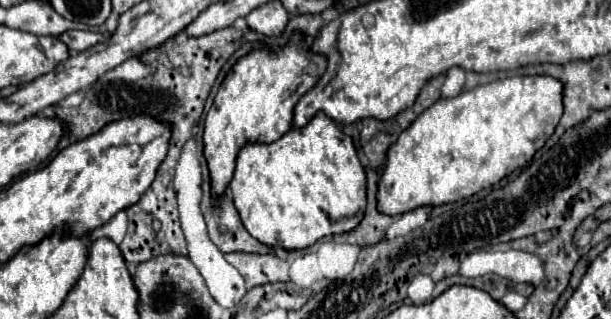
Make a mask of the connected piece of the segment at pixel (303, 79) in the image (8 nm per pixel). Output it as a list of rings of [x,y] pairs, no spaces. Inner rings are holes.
[[[293,35],[291,43],[279,53],[251,51],[235,63],[219,87],[213,107],[205,119],[203,155],[211,177],[211,195],[217,199],[233,179],[239,151],[249,143],[275,143],[291,129],[293,107],[325,71],[325,59],[311,51],[299,51],[301,37]]]

